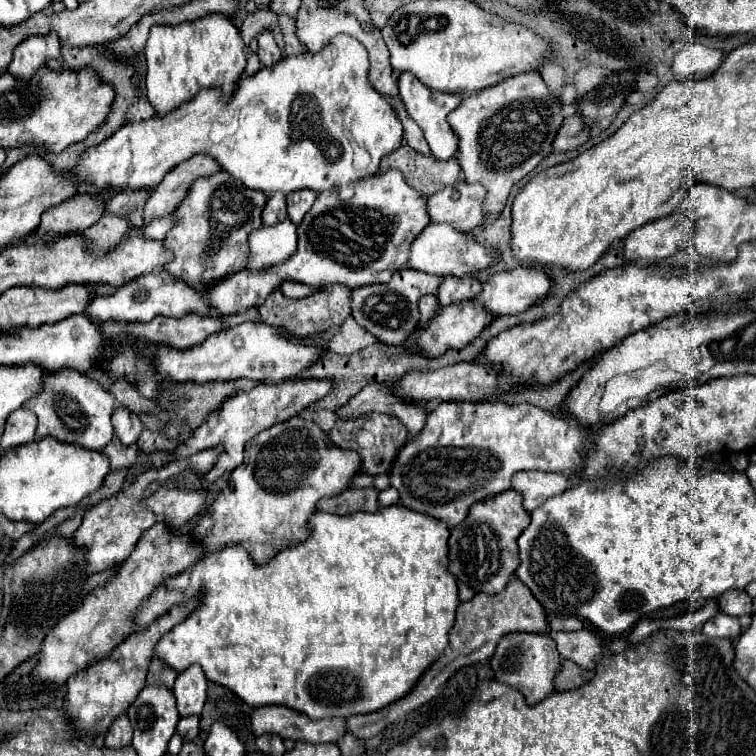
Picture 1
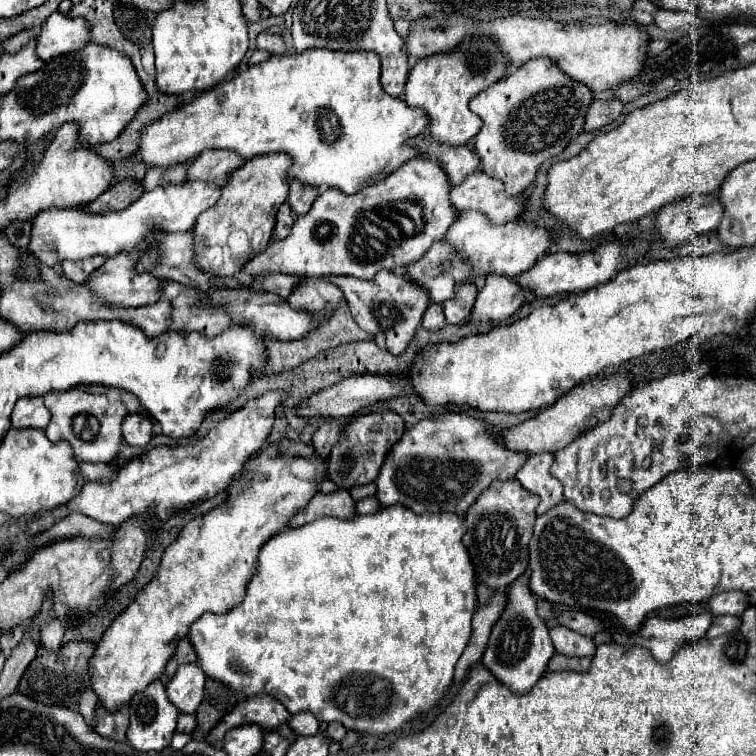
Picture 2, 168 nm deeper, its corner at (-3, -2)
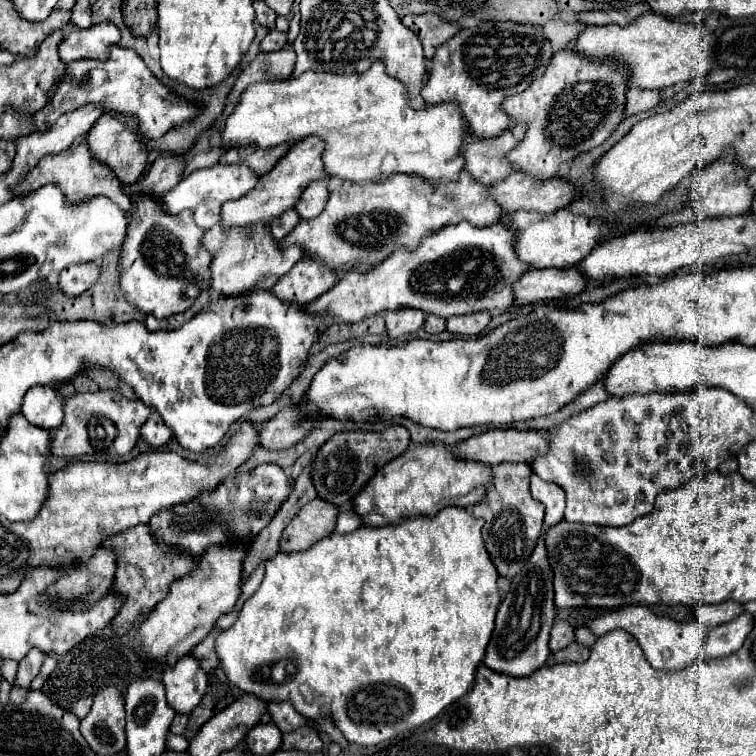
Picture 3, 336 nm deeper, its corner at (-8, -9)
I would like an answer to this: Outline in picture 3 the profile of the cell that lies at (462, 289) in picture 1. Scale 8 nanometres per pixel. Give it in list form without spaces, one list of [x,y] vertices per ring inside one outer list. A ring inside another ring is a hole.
[[[474,312],[468,316],[450,316],[446,320],[446,330],[452,334],[474,336],[474,334],[480,334],[488,322],[490,322],[488,312]]]

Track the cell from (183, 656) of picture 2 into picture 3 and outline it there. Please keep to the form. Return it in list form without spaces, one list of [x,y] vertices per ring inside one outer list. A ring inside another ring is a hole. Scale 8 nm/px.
[[[214,628],[214,630],[208,634],[208,638],[204,638],[204,640],[192,650],[192,656],[202,662],[202,668],[204,668],[206,672],[212,672],[212,670],[220,664],[220,660],[216,658],[216,650],[214,650],[216,634],[218,634],[218,630]]]

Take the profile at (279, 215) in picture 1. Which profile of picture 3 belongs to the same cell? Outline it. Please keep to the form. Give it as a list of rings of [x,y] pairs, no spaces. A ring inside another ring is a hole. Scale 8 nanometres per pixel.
[[[290,208],[290,210],[286,210],[284,214],[280,214],[280,218],[276,218],[276,220],[270,224],[270,230],[272,230],[272,234],[274,234],[276,240],[284,240],[284,238],[294,230],[294,226],[296,226],[298,222],[300,222],[298,212],[296,212],[294,208]]]

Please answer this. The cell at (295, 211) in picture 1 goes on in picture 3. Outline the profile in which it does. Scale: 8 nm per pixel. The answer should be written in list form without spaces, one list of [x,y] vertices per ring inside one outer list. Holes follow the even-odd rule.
[[[318,180],[318,182],[312,182],[304,192],[302,196],[298,198],[296,202],[296,212],[300,214],[300,218],[304,220],[310,220],[310,218],[316,218],[326,202],[328,202],[328,182],[326,180]]]

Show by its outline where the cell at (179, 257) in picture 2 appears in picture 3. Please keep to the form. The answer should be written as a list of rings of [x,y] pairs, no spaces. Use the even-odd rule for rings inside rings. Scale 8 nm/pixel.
[[[216,224],[204,234],[202,244],[212,252],[212,290],[220,296],[236,296],[250,292],[254,288],[272,290],[274,284],[304,256],[300,246],[286,246],[280,250],[280,242],[272,238],[270,228],[266,226],[248,226],[248,230],[220,230]]]

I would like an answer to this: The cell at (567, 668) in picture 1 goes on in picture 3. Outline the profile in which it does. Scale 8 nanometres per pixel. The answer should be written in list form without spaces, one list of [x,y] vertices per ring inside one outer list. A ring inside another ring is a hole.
[[[576,640],[572,642],[572,646],[552,654],[554,662],[576,662],[576,660],[586,660],[588,658],[588,646],[584,644],[578,644]]]

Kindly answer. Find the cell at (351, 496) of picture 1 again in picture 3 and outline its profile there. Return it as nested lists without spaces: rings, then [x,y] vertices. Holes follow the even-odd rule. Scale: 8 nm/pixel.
[[[314,498],[312,502],[302,506],[300,512],[286,526],[286,530],[282,534],[280,550],[286,554],[308,550],[312,544],[316,544],[324,536],[332,534],[336,516],[338,516],[336,506],[332,506],[330,502],[324,502],[320,498]]]

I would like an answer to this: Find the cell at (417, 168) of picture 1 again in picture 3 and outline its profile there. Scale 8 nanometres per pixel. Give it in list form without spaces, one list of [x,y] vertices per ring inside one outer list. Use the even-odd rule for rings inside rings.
[[[516,126],[516,130],[506,130],[496,138],[472,138],[462,148],[466,172],[488,186],[508,178],[508,174],[514,172],[512,166],[508,166],[508,152],[518,146],[520,138],[524,138],[524,132],[526,126]]]

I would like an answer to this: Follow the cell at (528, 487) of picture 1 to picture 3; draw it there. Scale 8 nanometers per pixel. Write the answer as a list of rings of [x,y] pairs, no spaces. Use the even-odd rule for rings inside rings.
[[[532,474],[532,498],[542,502],[546,506],[546,516],[544,516],[544,528],[550,528],[558,524],[564,518],[564,490],[552,482],[542,480],[540,476]]]

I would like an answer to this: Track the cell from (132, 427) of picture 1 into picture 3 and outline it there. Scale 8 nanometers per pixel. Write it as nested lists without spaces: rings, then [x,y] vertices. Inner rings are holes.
[[[152,412],[142,426],[142,438],[152,448],[160,448],[172,440],[172,432],[168,432],[168,426],[164,426],[164,420],[160,418],[160,414]]]

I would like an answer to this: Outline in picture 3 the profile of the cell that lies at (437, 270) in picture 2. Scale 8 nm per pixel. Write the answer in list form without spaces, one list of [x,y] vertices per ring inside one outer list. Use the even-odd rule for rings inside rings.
[[[468,222],[444,226],[444,230],[424,236],[416,250],[398,248],[366,272],[346,272],[332,290],[310,302],[306,310],[348,322],[398,308],[418,308],[442,318],[470,312],[506,312],[514,304],[512,286],[516,278],[530,268],[516,258],[512,242],[516,242],[516,234],[500,224],[488,228],[476,228]]]

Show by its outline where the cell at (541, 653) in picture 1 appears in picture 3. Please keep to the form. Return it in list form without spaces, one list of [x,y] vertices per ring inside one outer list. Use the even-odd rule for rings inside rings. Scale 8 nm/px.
[[[540,536],[536,542],[536,550],[530,554],[528,562],[524,564],[524,570],[520,570],[520,574],[516,574],[516,578],[512,580],[510,592],[506,594],[506,598],[498,608],[496,628],[488,644],[484,664],[508,676],[516,676],[516,678],[530,676],[534,670],[544,666],[550,656],[548,638],[550,638],[550,628],[554,624],[554,618],[556,618],[554,574],[548,562],[544,536]]]

